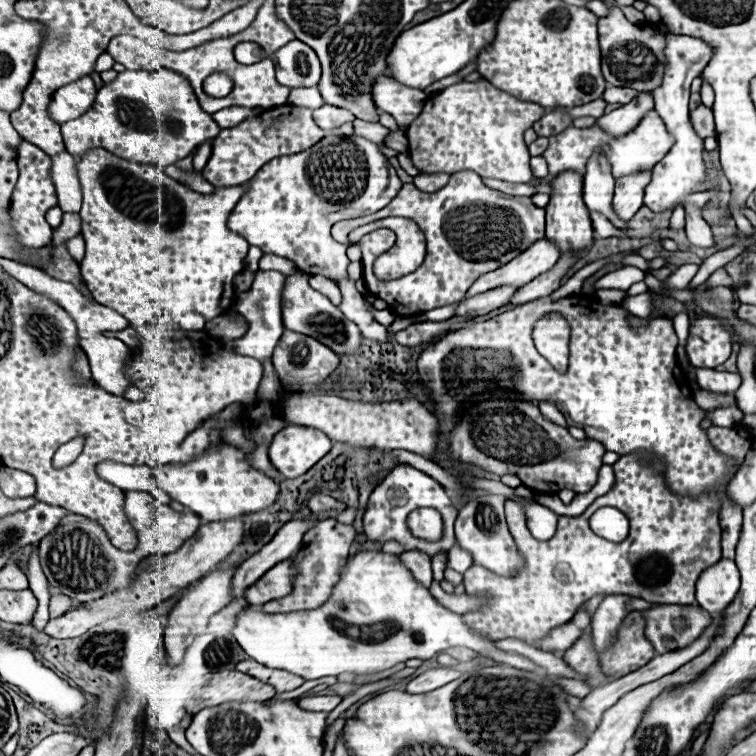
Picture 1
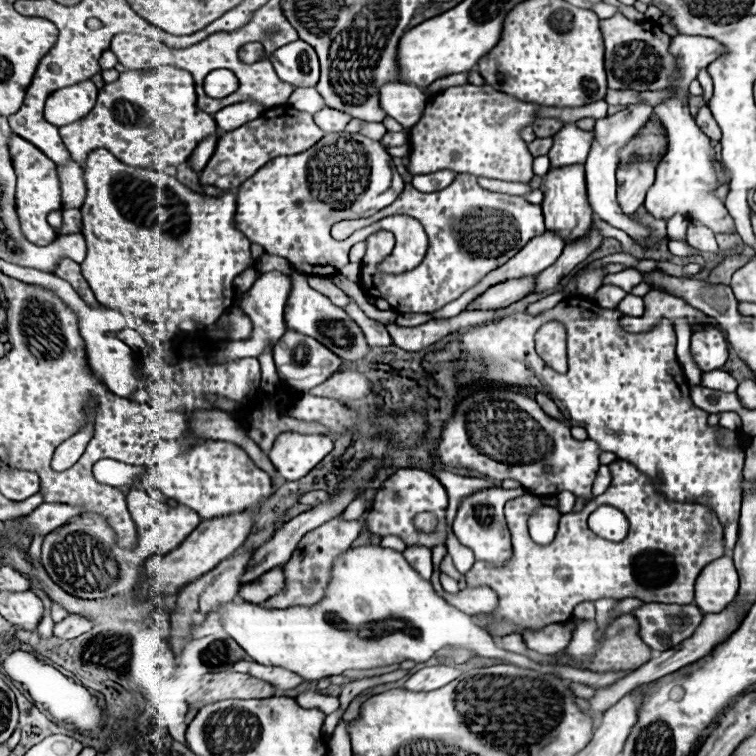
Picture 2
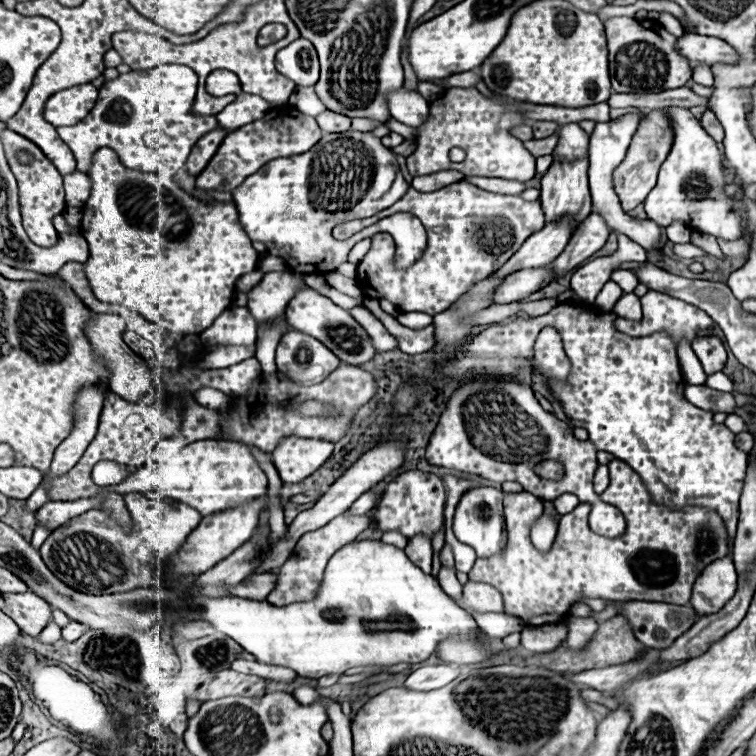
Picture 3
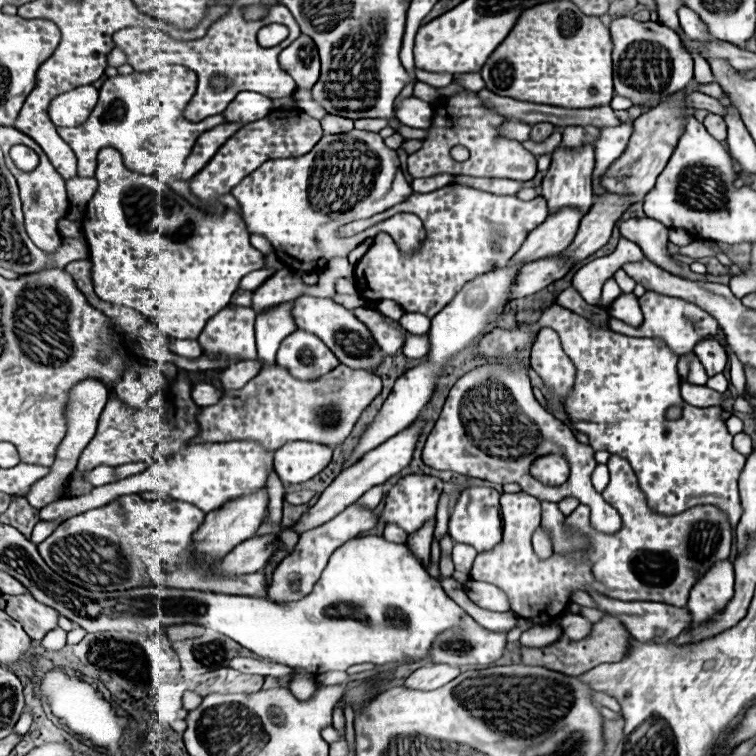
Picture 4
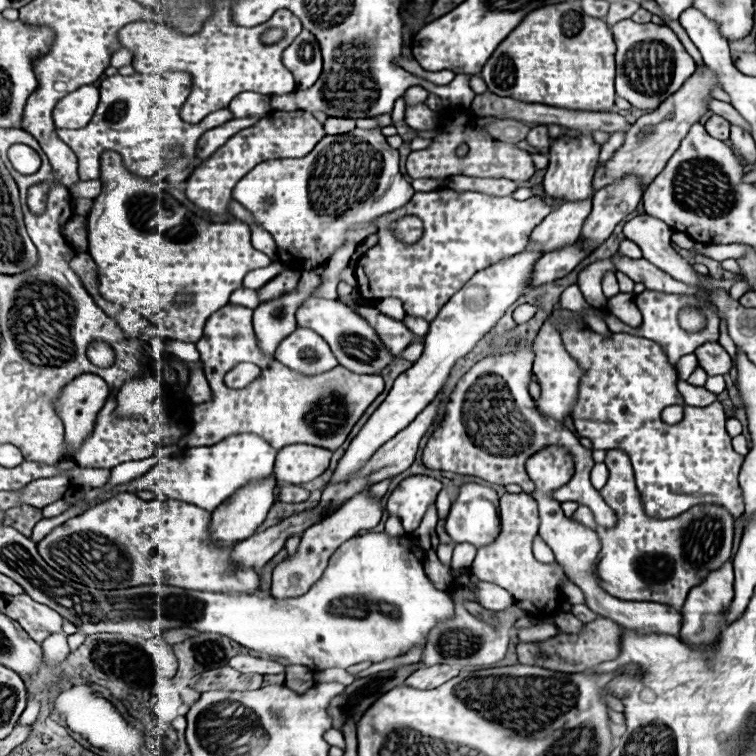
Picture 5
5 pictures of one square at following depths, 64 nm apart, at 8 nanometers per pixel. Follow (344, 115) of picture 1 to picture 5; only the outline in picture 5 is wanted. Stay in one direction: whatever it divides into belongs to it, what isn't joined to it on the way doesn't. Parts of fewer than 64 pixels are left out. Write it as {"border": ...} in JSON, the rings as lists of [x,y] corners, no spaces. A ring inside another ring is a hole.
{"border":[[[328,118],[324,122],[324,130],[326,134],[346,134],[346,132],[352,132],[356,126],[354,126],[354,120],[336,120],[336,118]]]}

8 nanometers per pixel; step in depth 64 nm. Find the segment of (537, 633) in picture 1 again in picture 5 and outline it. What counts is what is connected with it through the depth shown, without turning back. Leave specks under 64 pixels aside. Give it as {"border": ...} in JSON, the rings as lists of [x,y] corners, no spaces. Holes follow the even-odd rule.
{"border":[[[610,450],[604,464],[610,470],[606,486],[600,490],[608,506],[614,508],[618,524],[614,528],[600,528],[592,520],[592,512],[580,506],[572,520],[594,530],[602,542],[596,558],[596,580],[610,596],[628,602],[660,602],[682,608],[690,588],[698,586],[708,572],[720,568],[732,556],[734,518],[726,508],[716,504],[700,504],[688,512],[658,520],[644,512],[640,492],[634,484],[632,464],[622,450]],[[504,494],[500,498],[500,536],[490,544],[478,550],[470,572],[482,582],[492,582],[508,590],[514,598],[514,604],[536,618],[546,618],[558,612],[562,604],[562,584],[570,582],[560,564],[542,564],[532,552],[532,542],[538,534],[540,519],[537,502],[530,494]]]}

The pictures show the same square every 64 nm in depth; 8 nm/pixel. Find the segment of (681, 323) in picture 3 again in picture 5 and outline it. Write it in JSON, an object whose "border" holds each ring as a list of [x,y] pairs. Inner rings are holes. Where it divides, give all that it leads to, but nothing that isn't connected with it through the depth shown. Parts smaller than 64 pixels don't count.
{"border":[[[644,290],[642,294],[636,296],[636,306],[640,308],[642,318],[644,318],[642,326],[638,326],[636,330],[632,330],[632,326],[616,320],[616,316],[606,314],[608,328],[612,332],[626,332],[626,334],[636,334],[636,336],[646,336],[650,340],[656,340],[664,348],[664,352],[668,354],[668,360],[672,364],[676,364],[678,358],[682,358],[686,354],[692,354],[700,344],[704,344],[704,342],[716,342],[718,336],[720,336],[720,332],[718,332],[720,318],[716,316],[716,312],[712,308],[708,308],[708,304],[700,304],[700,300],[696,300],[694,296],[664,296],[662,292],[648,292],[648,290]],[[684,306],[694,306],[696,310],[700,310],[706,316],[706,328],[704,330],[700,330],[700,332],[686,332],[686,330],[680,328],[678,314],[680,314],[680,310]]]}

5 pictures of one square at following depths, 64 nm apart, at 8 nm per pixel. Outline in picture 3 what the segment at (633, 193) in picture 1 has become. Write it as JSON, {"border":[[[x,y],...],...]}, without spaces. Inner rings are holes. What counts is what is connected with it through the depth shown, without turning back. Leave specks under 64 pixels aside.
{"border":[[[652,110],[642,120],[638,132],[634,134],[634,138],[630,142],[630,148],[626,152],[626,158],[614,170],[614,190],[616,190],[616,194],[618,194],[620,202],[622,202],[624,212],[630,212],[638,204],[642,204],[644,198],[648,196],[648,192],[654,188],[660,164],[666,160],[666,156],[670,152],[670,146],[672,146],[670,122],[668,122],[668,118],[666,118],[666,114],[662,110]]]}

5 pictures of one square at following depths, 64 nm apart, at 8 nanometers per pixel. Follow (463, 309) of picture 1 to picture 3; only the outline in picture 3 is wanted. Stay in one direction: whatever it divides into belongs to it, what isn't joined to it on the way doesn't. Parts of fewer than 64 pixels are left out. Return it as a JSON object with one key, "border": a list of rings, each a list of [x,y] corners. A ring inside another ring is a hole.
{"border":[[[536,268],[536,270],[524,270],[516,272],[512,276],[506,276],[506,280],[496,288],[492,296],[492,304],[510,304],[520,302],[528,298],[530,294],[538,292],[540,288],[548,286],[552,280],[552,272],[548,268]]]}

